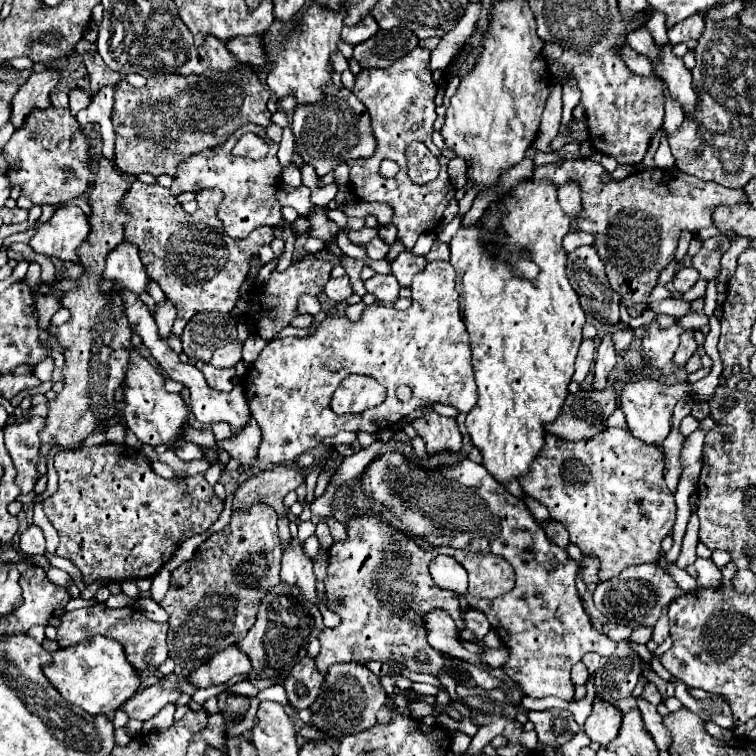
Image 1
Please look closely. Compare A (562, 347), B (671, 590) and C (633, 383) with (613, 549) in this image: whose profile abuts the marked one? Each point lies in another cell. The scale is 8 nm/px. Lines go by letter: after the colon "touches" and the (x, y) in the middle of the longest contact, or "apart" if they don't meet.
A: touches (535, 457)
B: touches (628, 567)
C: touches (640, 440)

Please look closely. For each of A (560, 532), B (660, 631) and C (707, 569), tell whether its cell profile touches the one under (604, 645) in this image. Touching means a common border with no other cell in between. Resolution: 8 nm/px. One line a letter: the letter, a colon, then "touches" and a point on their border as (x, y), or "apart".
A: touches (551, 539)
B: apart
C: apart

